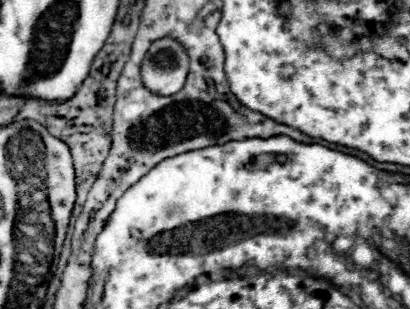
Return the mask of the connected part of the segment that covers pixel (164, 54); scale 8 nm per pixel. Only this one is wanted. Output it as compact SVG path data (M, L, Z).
M176 38L154 40L142 62L144 86L160 96L172 96L182 90L190 72L186 48Z

